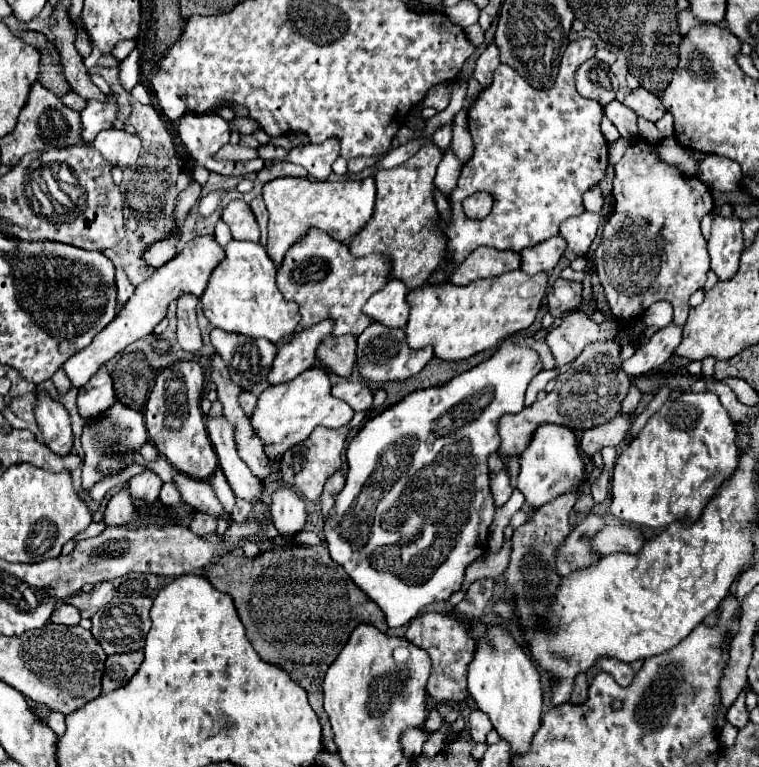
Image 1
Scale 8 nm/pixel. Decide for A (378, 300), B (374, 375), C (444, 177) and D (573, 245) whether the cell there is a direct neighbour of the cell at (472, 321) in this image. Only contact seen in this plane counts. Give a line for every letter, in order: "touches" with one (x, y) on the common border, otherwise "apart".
A: touches (409, 309)
B: touches (413, 348)
C: apart
D: apart

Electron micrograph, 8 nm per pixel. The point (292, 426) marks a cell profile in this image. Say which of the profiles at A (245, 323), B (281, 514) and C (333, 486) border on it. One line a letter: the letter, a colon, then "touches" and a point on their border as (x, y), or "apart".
A: apart
B: apart
C: apart

